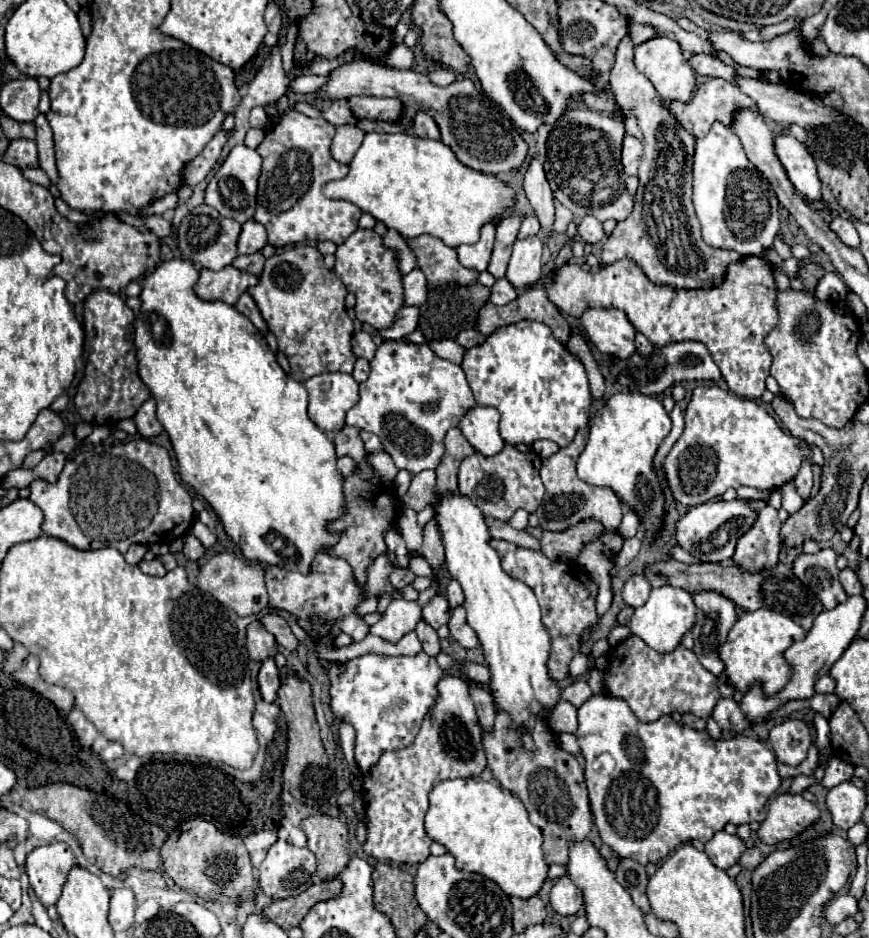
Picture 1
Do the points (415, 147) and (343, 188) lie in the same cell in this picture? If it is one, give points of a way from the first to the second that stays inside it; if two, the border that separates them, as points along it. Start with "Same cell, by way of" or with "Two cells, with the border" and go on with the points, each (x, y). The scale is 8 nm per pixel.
Same cell, by way of (381, 174)

